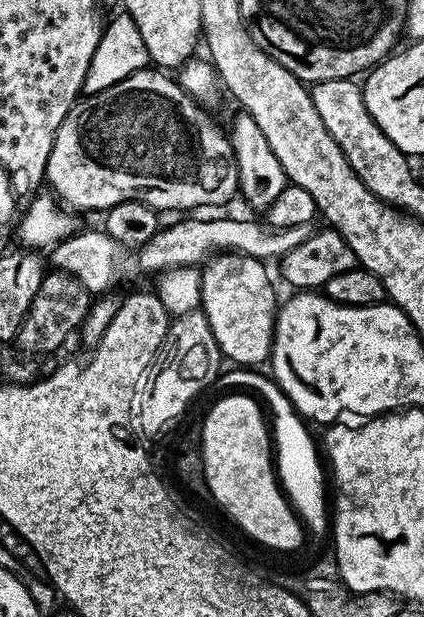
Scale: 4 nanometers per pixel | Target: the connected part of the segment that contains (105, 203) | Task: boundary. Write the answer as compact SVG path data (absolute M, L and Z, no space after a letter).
M149 67L140 69L134 75L106 87L101 93L94 93L91 96L84 95L77 100L75 105L70 107L66 119L56 132L54 147L50 151L48 160L48 172L46 174L47 188L54 194L57 202L69 210L76 209L101 209L107 211L116 204L126 203L127 201L137 201L140 204L146 204L155 211L162 209L200 209L203 205L224 205L233 196L238 193L238 182L236 180L236 167L232 156L232 143L227 132L224 133L204 114L205 106L195 100L180 86L175 80L172 81L167 72L157 71Z

